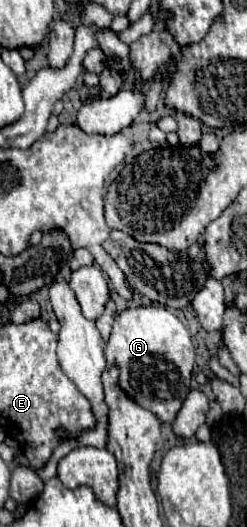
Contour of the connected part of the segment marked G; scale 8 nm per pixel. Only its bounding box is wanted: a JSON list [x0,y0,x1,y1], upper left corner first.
[104,306,194,422]

